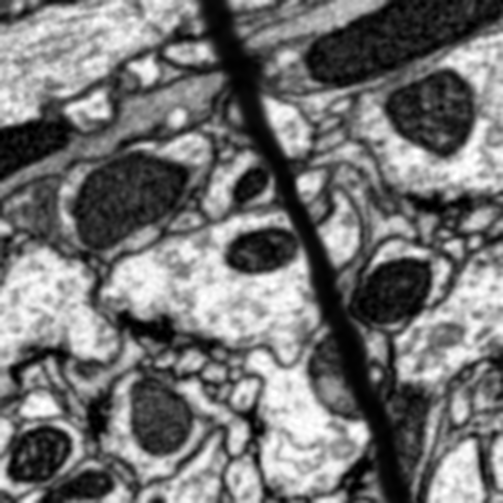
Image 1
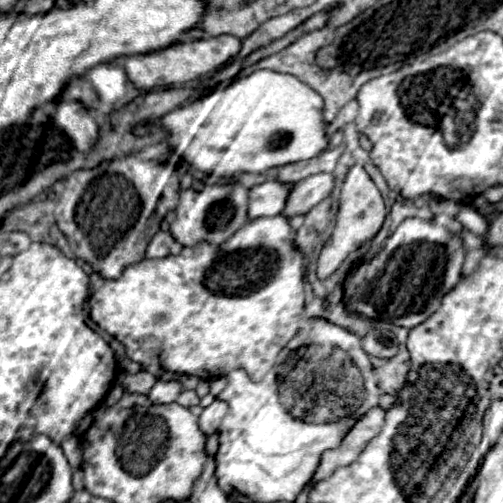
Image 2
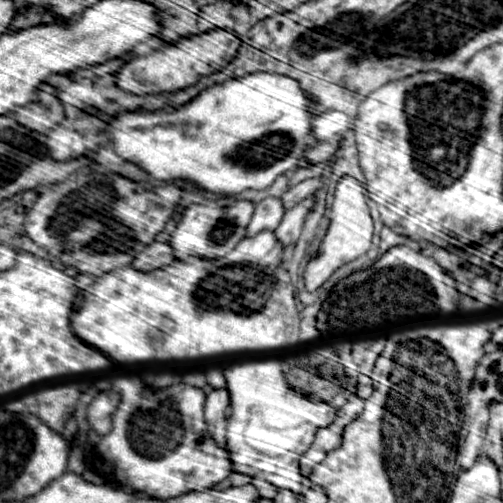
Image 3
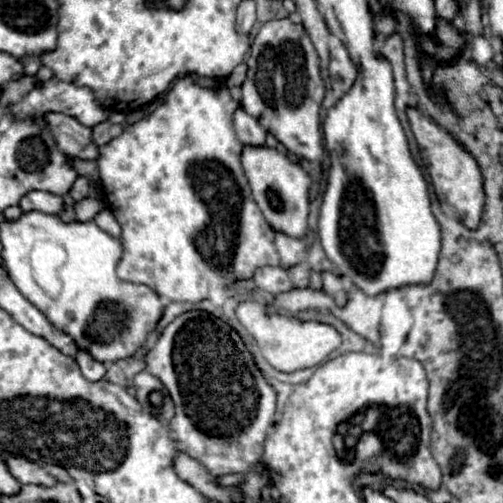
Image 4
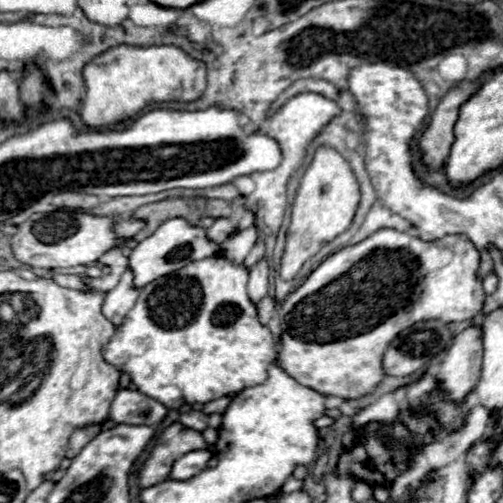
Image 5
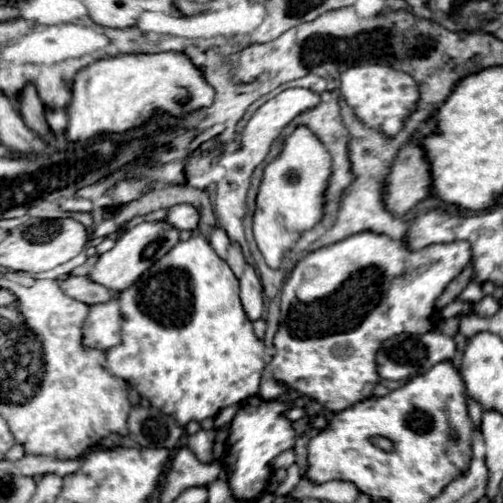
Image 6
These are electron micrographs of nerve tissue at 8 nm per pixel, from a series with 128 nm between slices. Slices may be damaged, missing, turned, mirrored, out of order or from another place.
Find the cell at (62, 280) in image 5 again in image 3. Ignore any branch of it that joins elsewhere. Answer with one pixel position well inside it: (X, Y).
(3, 257)

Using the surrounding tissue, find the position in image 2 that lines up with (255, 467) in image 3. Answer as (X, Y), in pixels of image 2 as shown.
(240, 488)

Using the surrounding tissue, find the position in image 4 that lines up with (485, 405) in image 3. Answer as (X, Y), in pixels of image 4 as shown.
(83, 496)

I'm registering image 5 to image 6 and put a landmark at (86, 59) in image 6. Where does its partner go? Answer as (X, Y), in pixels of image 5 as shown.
(86, 61)

